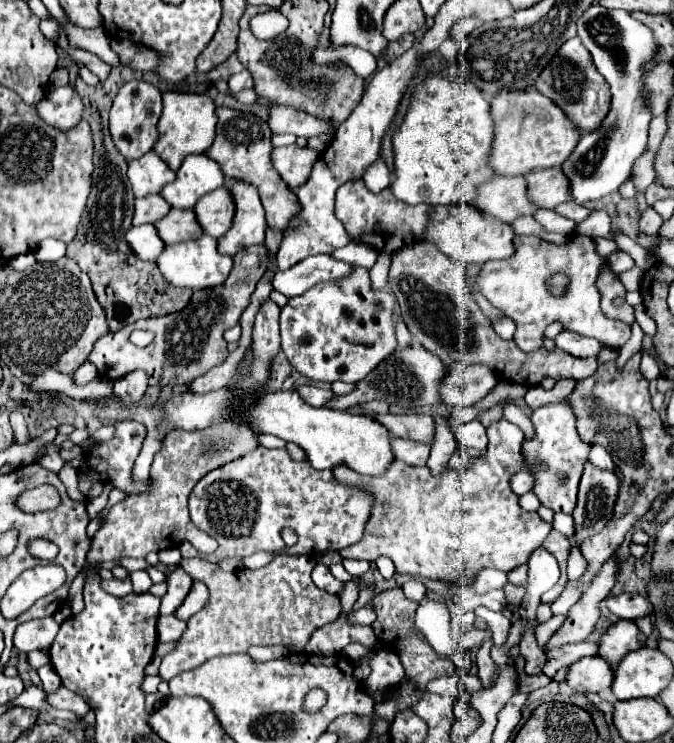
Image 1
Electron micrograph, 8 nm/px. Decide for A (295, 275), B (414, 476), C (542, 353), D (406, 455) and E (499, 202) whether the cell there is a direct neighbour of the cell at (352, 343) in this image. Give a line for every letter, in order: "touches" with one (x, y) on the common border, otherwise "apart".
A: touches (322, 281)
B: apart
C: touches (393, 296)
D: apart
E: apart

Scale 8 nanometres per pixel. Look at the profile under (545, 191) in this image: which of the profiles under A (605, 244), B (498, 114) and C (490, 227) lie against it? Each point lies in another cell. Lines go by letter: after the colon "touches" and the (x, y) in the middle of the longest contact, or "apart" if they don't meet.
A: apart
B: touches (541, 168)
C: apart

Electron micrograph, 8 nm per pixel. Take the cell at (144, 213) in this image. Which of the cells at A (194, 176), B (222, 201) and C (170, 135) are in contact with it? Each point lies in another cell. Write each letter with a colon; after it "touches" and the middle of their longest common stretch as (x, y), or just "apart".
A: touches (165, 200)
B: apart
C: apart

